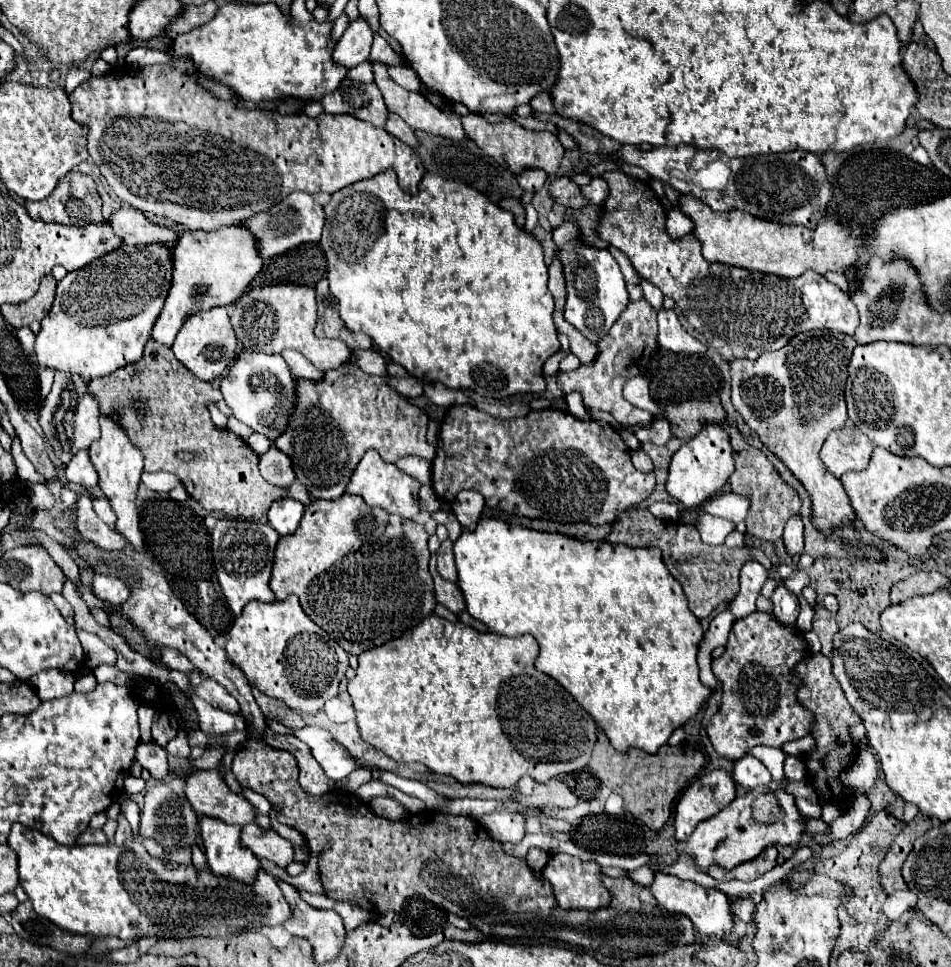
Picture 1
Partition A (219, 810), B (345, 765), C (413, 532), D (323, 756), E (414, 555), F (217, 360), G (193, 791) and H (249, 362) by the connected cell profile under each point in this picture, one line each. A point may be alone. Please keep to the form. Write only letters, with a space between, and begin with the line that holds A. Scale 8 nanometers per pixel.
A G
B D
C E
F
H

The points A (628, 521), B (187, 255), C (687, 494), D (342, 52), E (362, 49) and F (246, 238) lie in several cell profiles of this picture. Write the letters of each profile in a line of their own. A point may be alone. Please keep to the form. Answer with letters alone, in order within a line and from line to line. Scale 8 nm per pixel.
A
B F
C
D E

